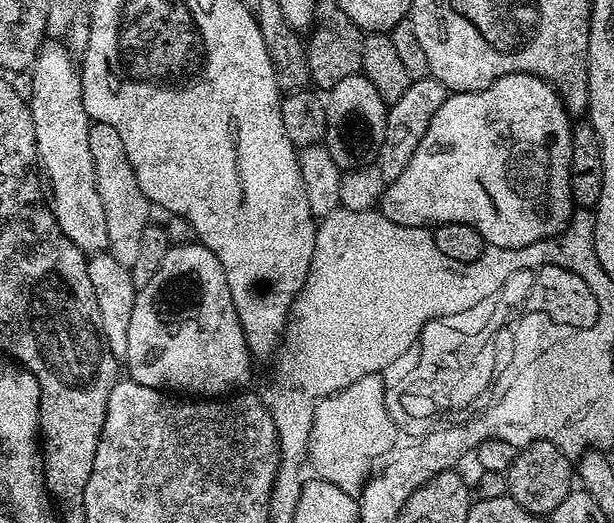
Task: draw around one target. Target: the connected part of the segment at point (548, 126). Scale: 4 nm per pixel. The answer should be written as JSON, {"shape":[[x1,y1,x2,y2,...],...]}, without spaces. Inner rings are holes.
{"shape":[[504,75,482,91,458,91,446,97,443,105,439,105,439,113,431,117,419,149,407,161,407,169,399,177,388,180,379,210,387,221,395,221,395,225,471,225,471,229,485,238,486,244,510,249,555,237,564,231,575,210,569,188,572,144,571,116,557,88,538,75]]}

